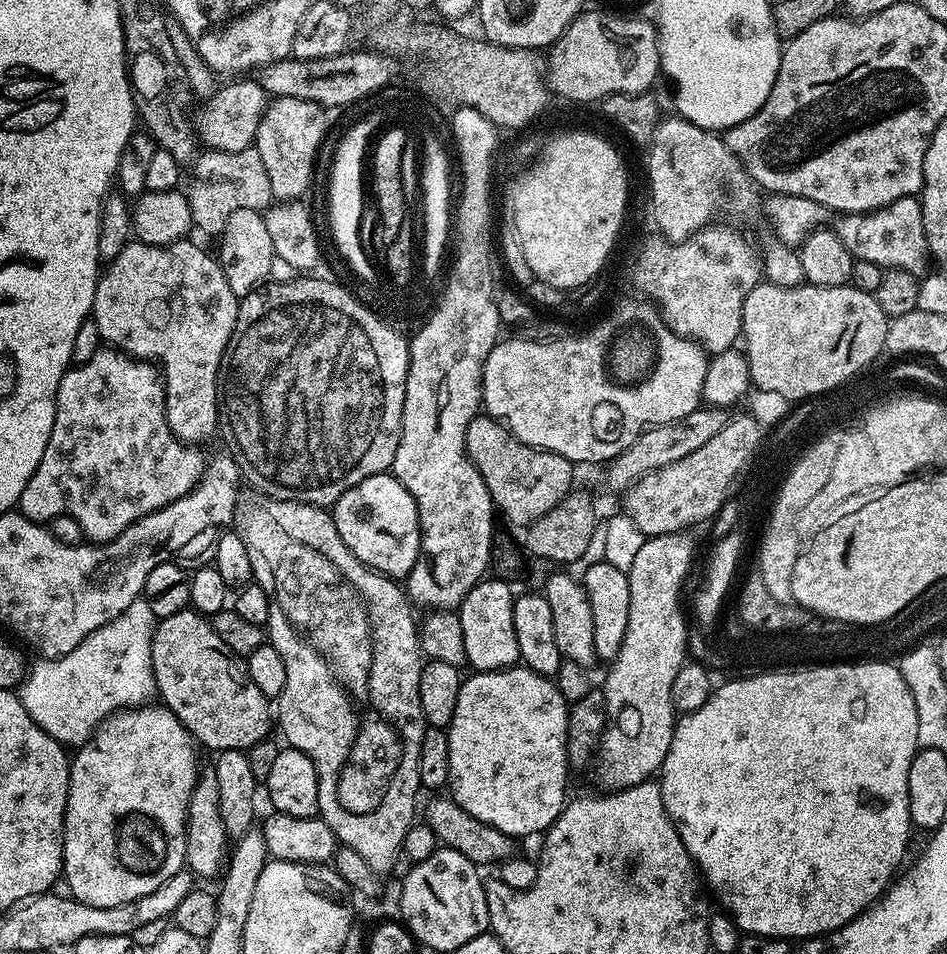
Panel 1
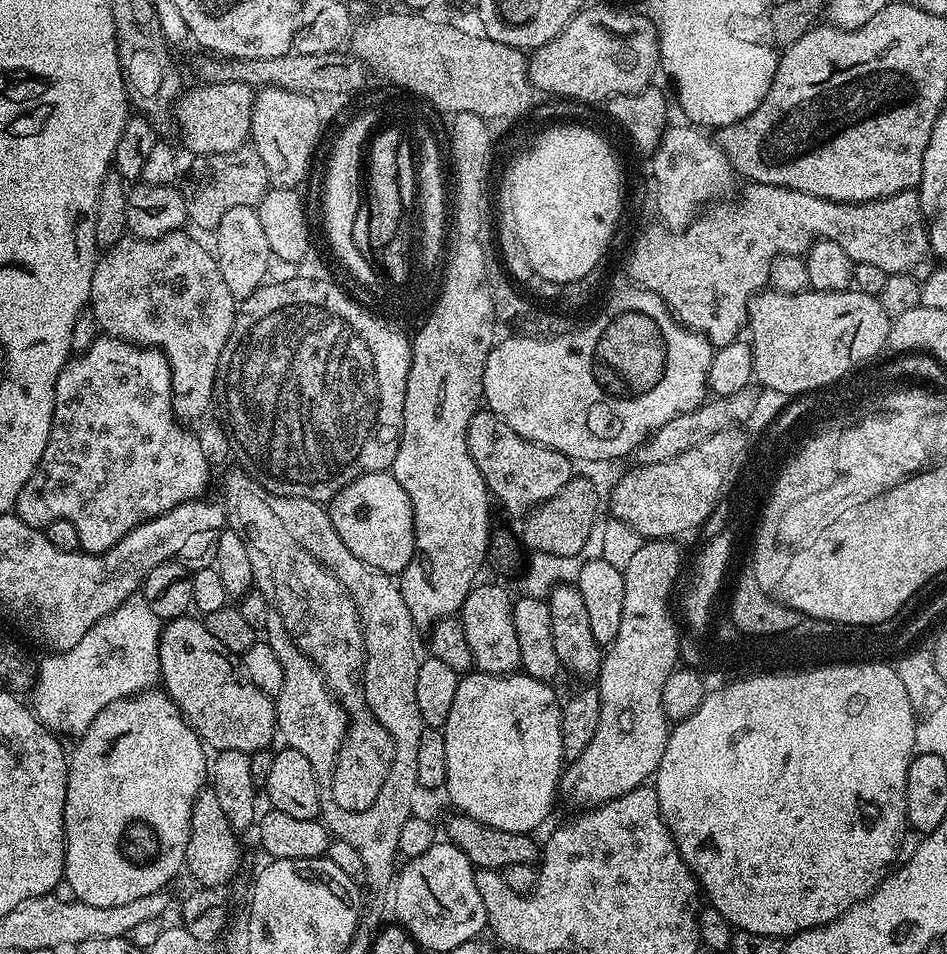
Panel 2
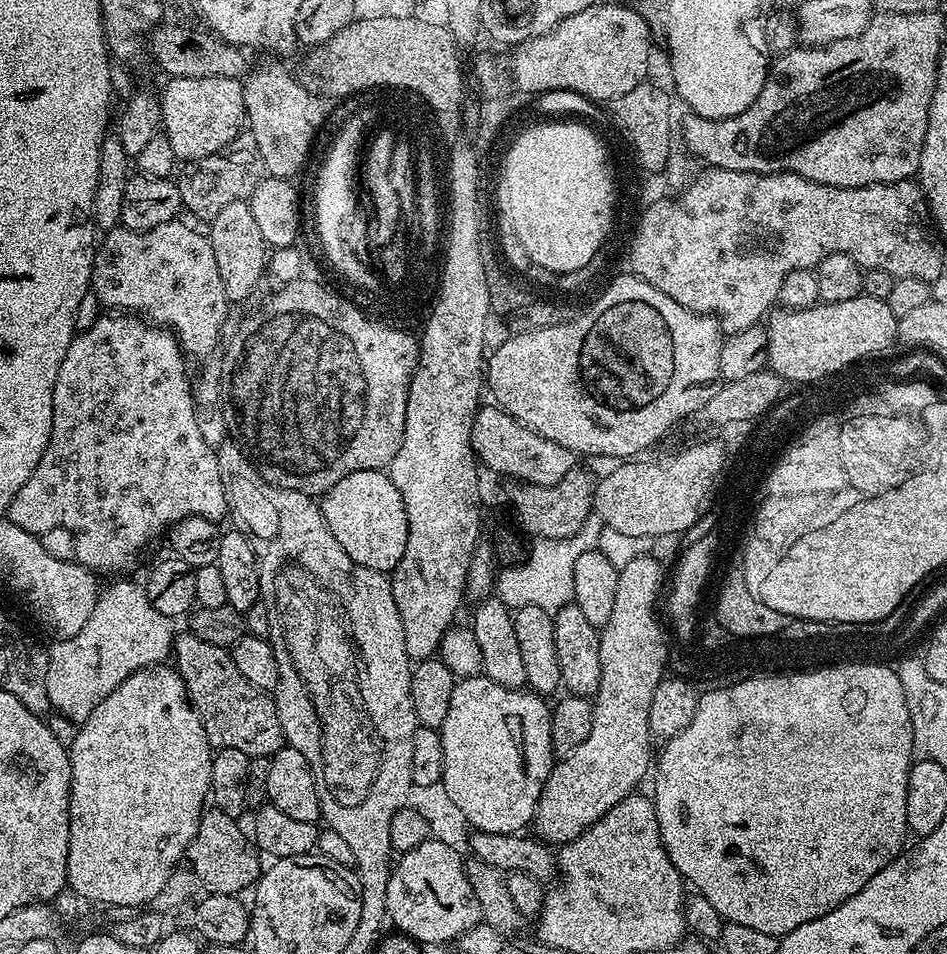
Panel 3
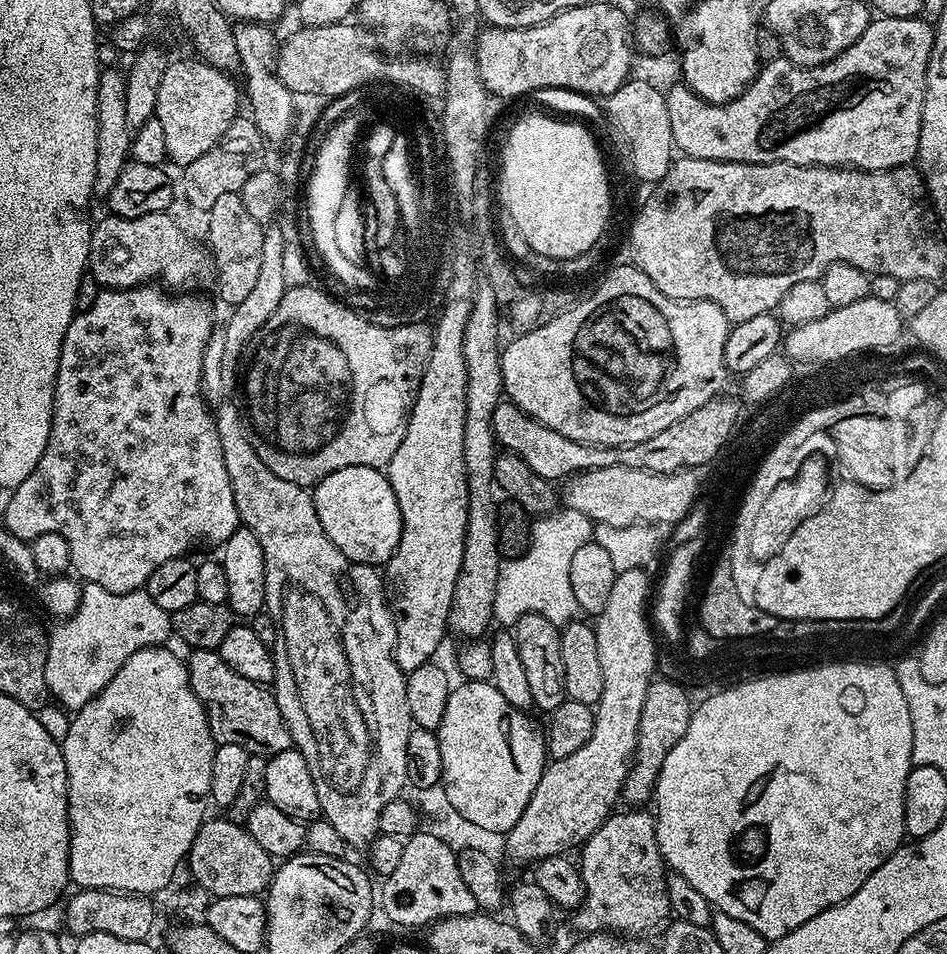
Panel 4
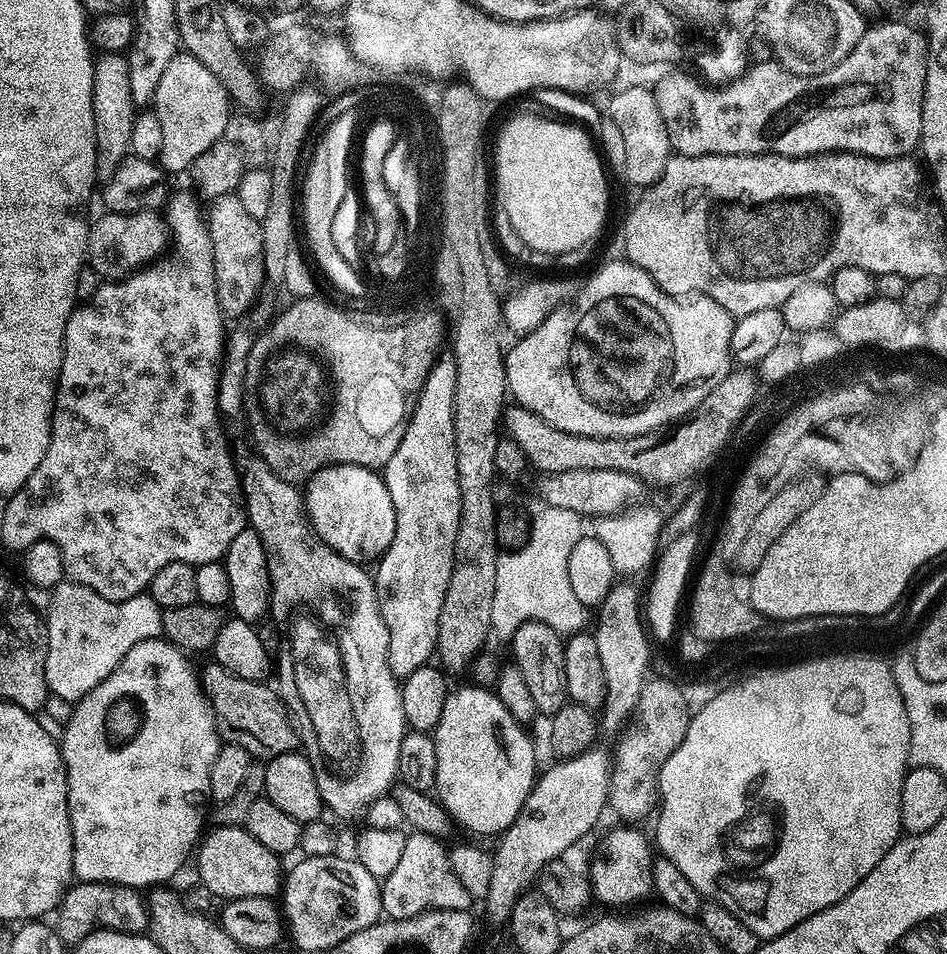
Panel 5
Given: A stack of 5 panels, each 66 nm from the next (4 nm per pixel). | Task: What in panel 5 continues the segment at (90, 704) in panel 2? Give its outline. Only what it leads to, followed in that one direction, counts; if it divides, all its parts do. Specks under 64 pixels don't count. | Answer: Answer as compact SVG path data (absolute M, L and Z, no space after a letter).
M65 582L51 589L46 611L48 625L48 653L46 654L46 682L49 693L60 700L75 702L81 700L98 682L102 682L111 672L138 646L138 642L155 640L161 635L160 614L162 609L154 602L154 598L141 594L125 600L107 600L94 590L81 584Z

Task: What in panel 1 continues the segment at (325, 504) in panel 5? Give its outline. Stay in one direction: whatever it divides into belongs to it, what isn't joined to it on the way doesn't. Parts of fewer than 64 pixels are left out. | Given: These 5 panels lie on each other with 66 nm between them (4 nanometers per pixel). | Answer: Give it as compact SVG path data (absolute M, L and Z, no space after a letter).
M383 472L358 482L358 486L346 490L346 494L338 498L338 502L332 505L330 513L338 526L338 534L342 534L342 542L346 542L346 546L350 546L352 553L366 566L393 578L407 578L412 573L412 567L420 557L418 506L406 490L406 486L402 486L402 482L398 482L395 476Z

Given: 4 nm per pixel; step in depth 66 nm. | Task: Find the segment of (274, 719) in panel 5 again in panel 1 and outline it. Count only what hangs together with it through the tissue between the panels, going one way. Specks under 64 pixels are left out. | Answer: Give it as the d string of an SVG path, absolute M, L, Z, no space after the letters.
M195 610L170 614L170 618L159 621L152 631L152 669L156 679L156 691L163 707L169 708L182 722L189 736L197 745L205 744L216 752L231 748L247 750L269 735L268 705L270 700L258 690L251 680L247 663L236 656L218 638L211 623Z

